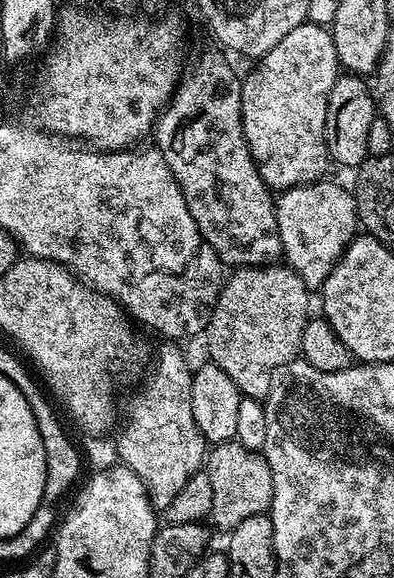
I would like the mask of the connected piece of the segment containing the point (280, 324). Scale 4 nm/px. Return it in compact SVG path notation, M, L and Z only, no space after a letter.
M285 263L247 265L225 278L205 335L211 362L236 383L243 397L265 399L274 390L274 372L285 370L302 352L304 327L312 316L311 290Z

